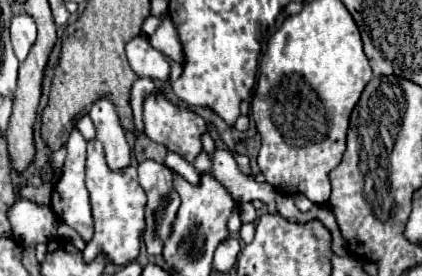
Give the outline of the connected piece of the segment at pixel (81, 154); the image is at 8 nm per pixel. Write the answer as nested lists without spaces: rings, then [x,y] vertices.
[[[73,129],[71,137],[67,141],[67,159],[65,159],[61,177],[57,179],[57,183],[53,187],[51,209],[61,217],[63,223],[73,227],[83,237],[83,241],[87,243],[93,237],[93,217],[91,217],[89,193],[85,187],[85,147],[87,147],[87,141],[83,139],[83,135],[77,129]]]

